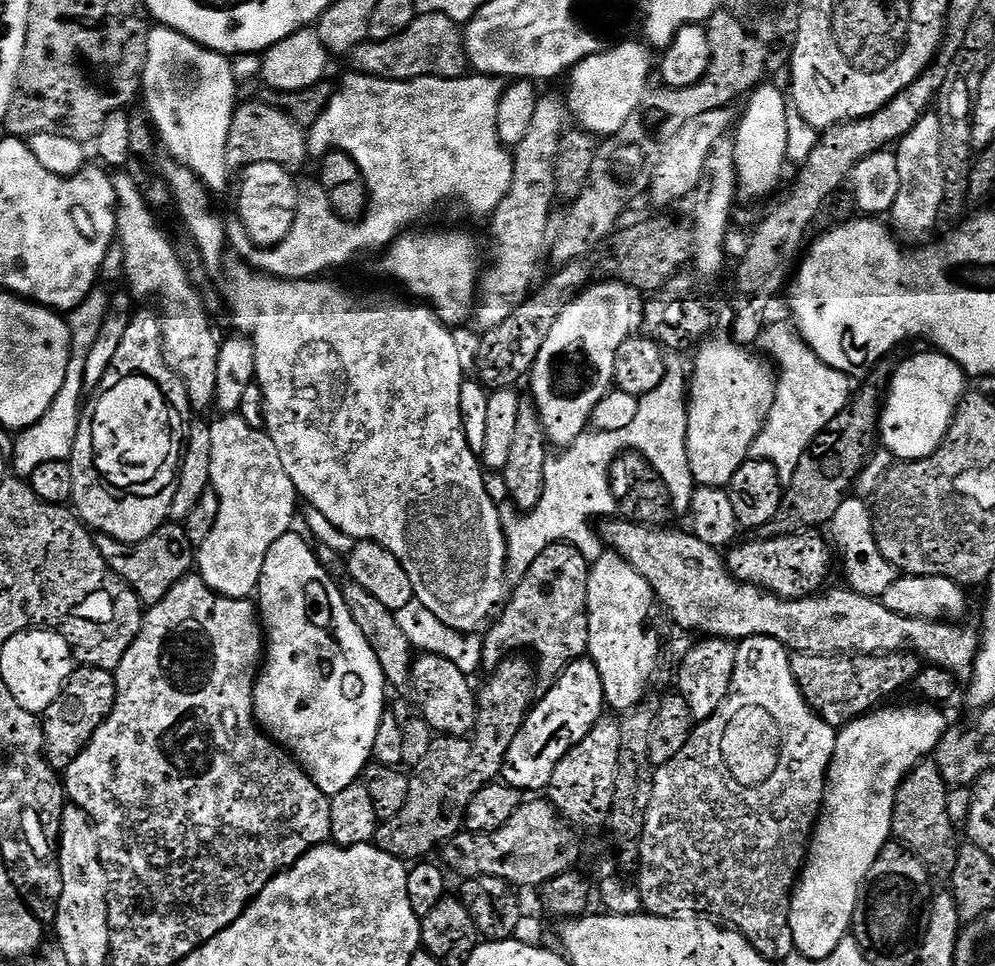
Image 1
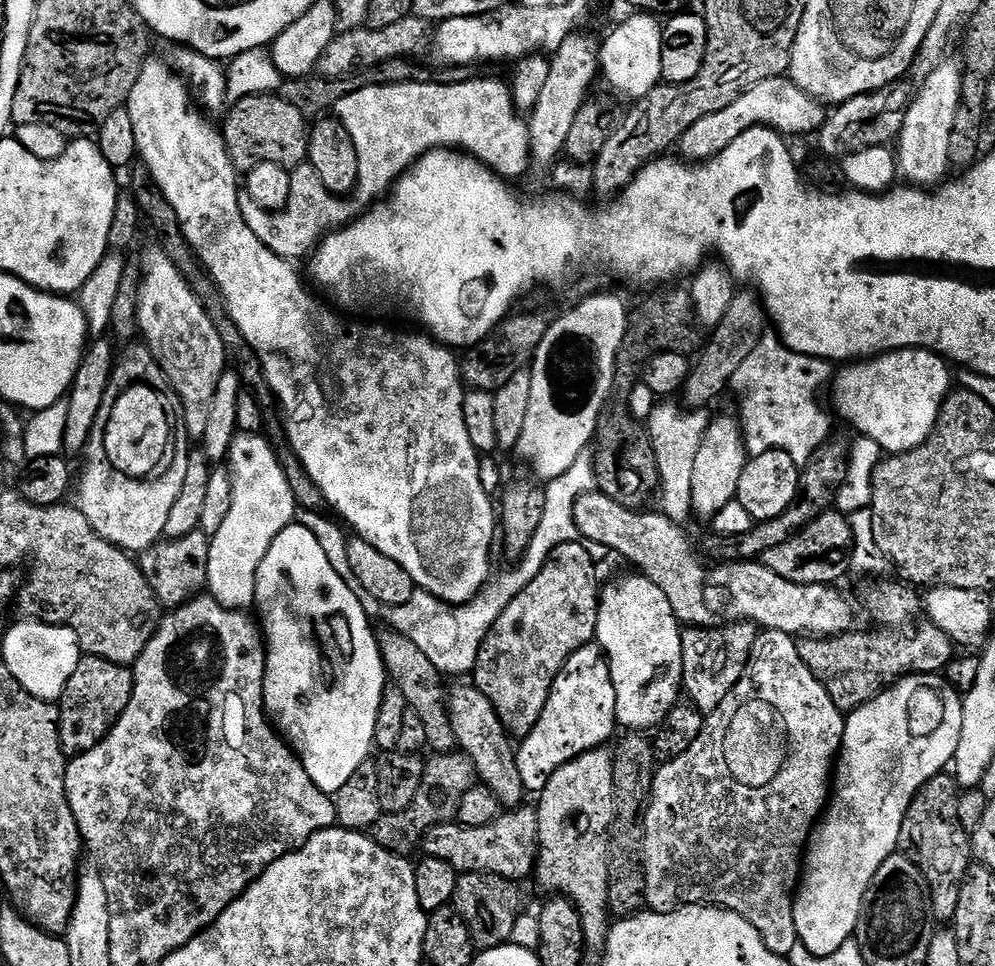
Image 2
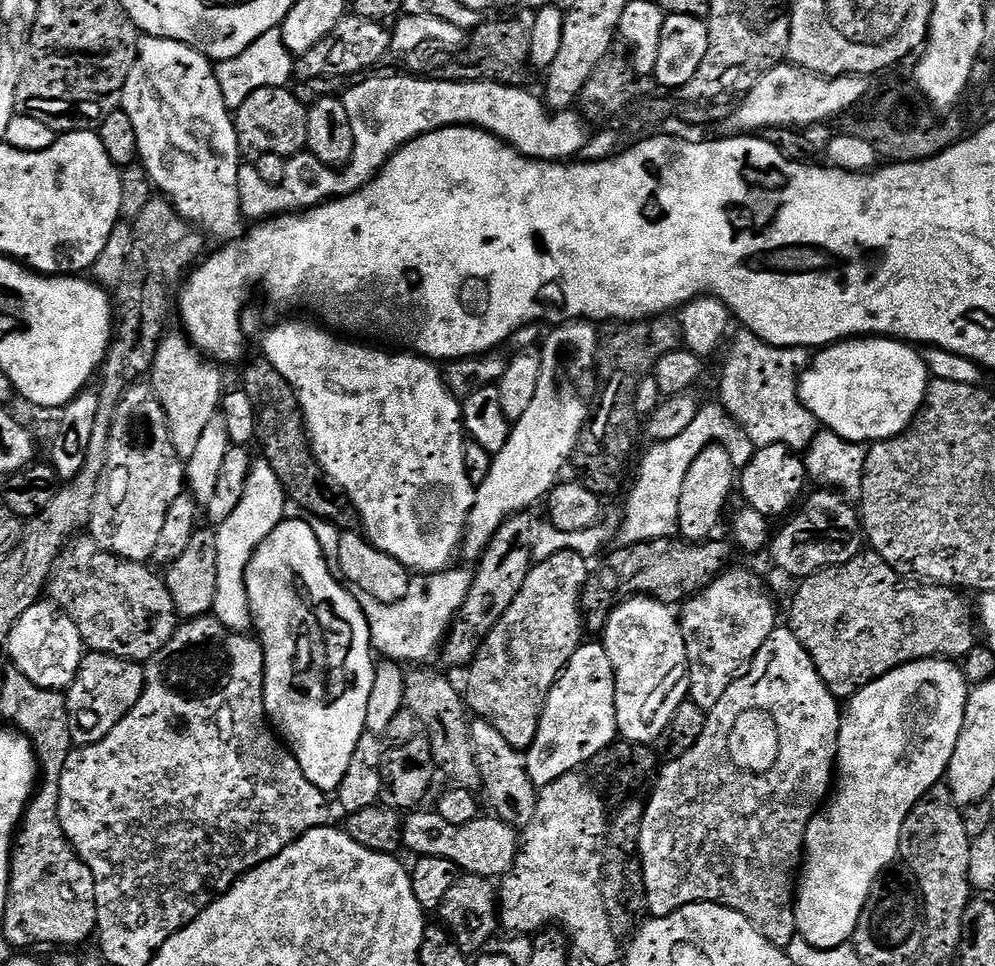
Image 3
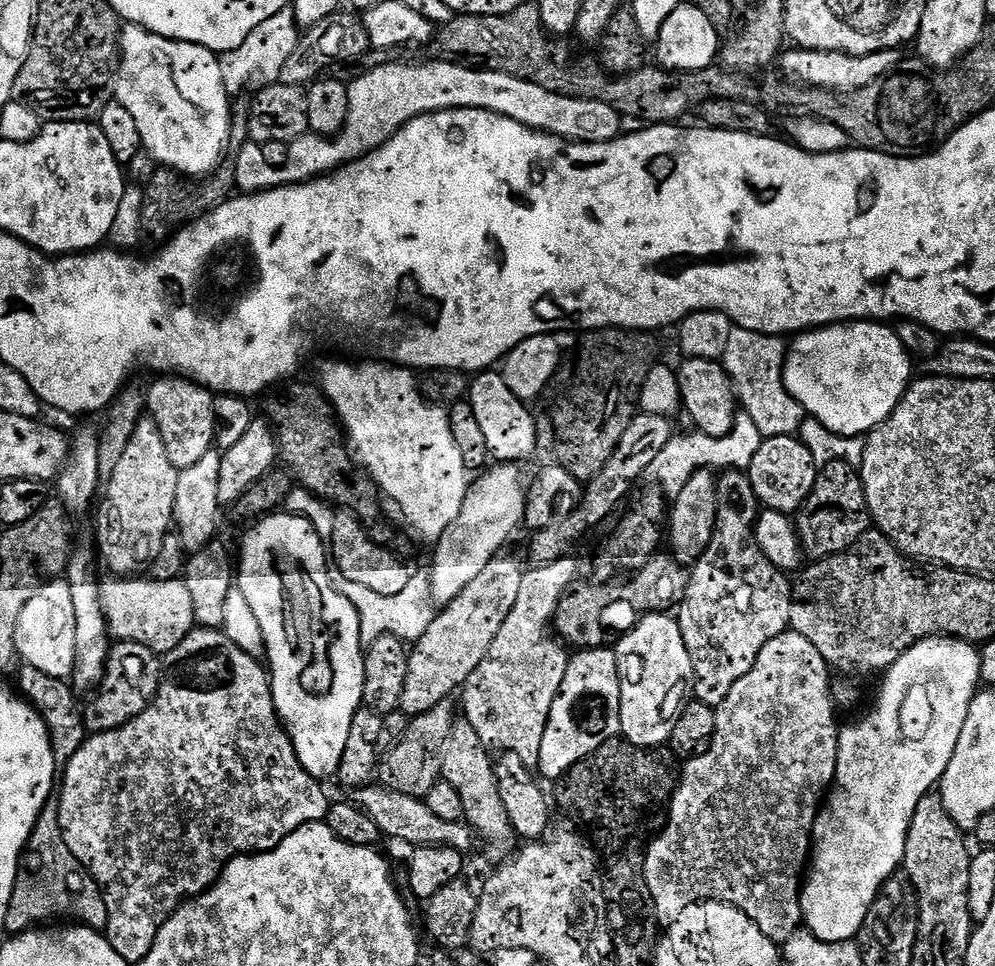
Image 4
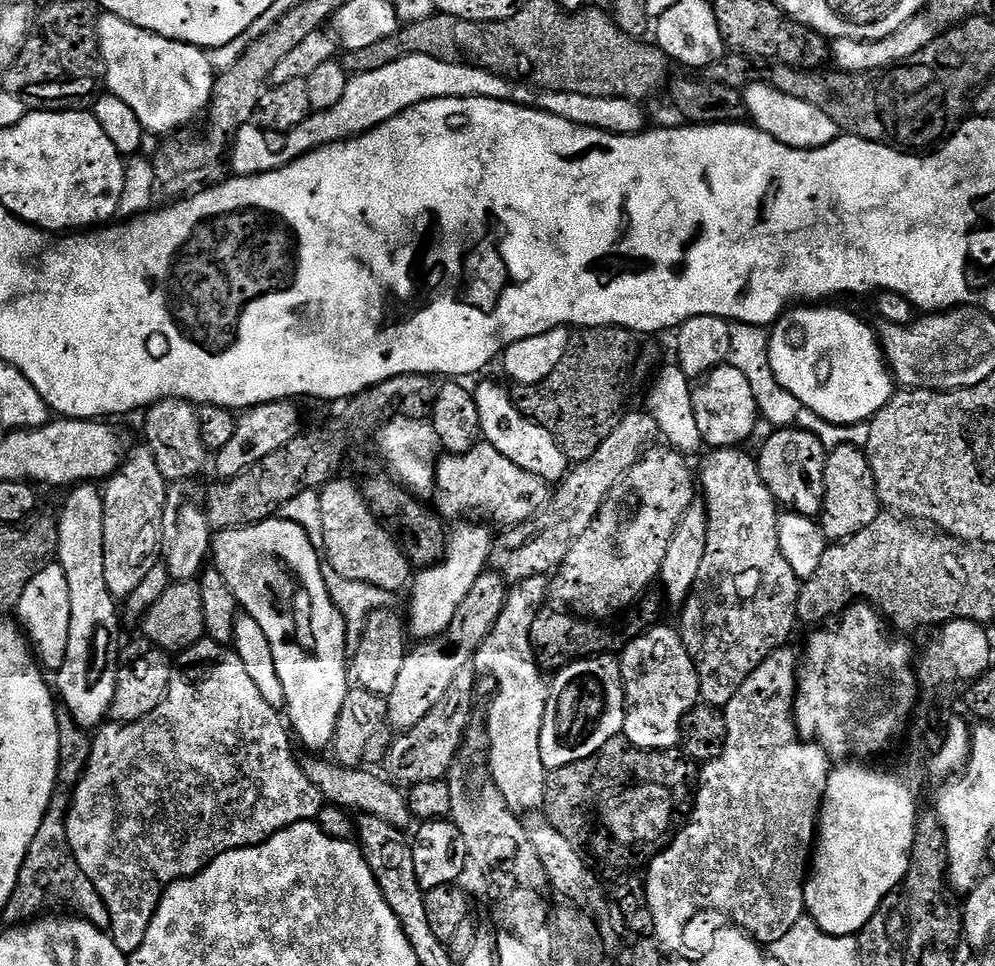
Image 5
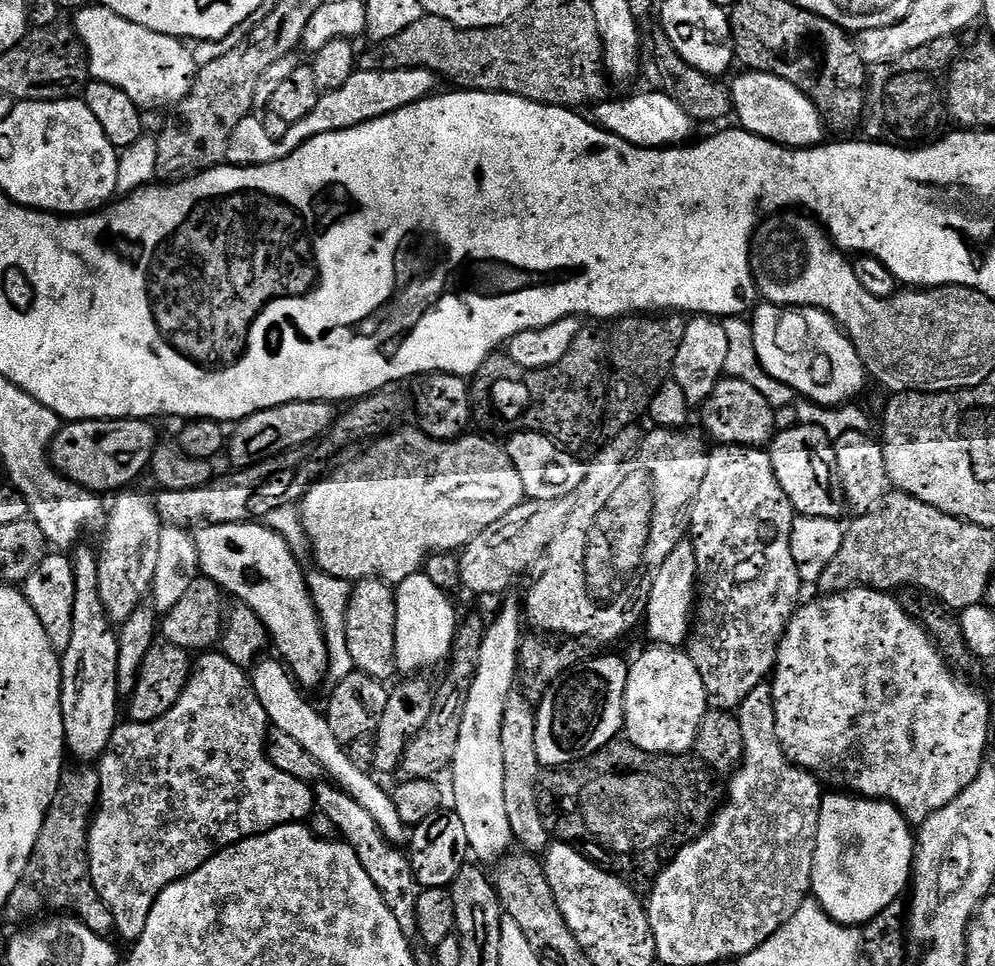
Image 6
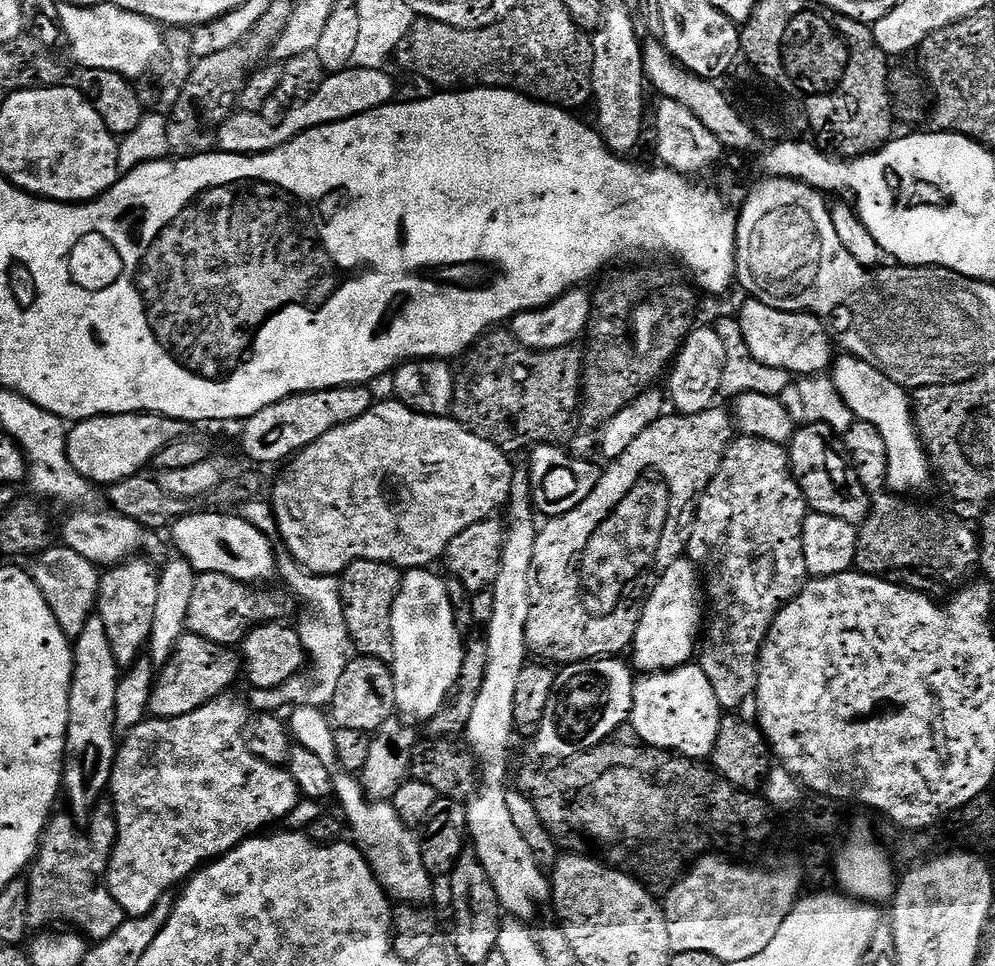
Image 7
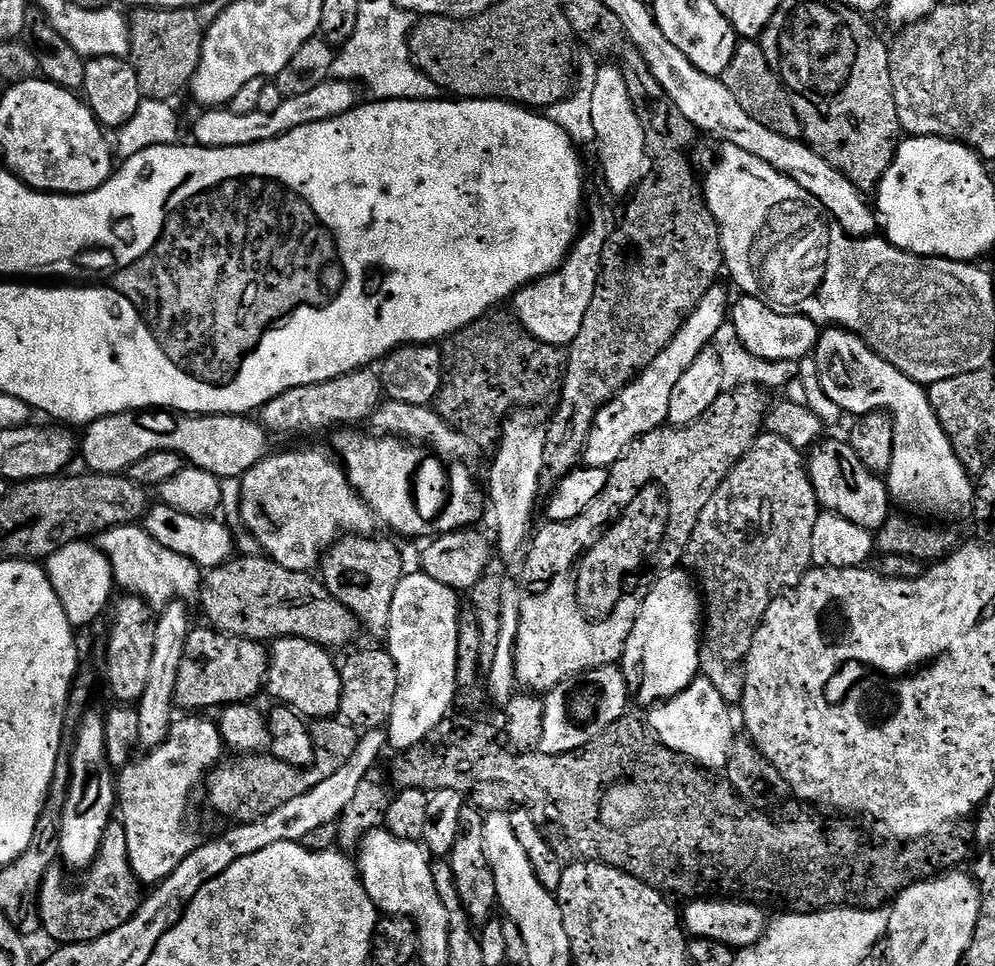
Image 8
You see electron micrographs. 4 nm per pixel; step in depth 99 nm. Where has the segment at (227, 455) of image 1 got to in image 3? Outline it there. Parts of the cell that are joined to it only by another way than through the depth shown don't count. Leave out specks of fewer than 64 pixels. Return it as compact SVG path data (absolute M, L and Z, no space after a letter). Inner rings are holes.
M263 458L257 459L246 478L242 502L234 509L234 514L230 514L230 518L215 529L218 538L218 591L214 596L211 615L231 632L247 633L253 627L250 598L246 594L246 570L258 546L262 546L262 542L266 542L268 535L285 519L285 501L278 474L270 470Z

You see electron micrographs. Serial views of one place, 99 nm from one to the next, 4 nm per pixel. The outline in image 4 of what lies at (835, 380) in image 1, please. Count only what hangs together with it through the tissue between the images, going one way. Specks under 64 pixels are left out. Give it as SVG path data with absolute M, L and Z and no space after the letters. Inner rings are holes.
M734 326L722 357L724 371L736 389L739 407L750 414L750 418L754 418L754 426L758 426L765 438L796 436L806 419L804 407L789 394L784 385L784 361L788 359L788 349L785 337L767 336Z

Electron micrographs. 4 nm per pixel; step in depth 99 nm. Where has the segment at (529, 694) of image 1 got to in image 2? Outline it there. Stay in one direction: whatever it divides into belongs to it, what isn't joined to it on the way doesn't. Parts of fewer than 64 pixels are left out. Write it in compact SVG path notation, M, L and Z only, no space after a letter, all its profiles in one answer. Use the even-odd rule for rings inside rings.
M453 750L433 755L431 758L433 760L429 759L424 765L422 786L418 786L414 802L410 802L406 810L381 814L371 821L370 839L378 846L382 846L382 850L395 856L411 857L411 852L421 847L429 830L439 824L453 823L462 794L466 794L466 790L470 790L477 783L476 767L463 752Z

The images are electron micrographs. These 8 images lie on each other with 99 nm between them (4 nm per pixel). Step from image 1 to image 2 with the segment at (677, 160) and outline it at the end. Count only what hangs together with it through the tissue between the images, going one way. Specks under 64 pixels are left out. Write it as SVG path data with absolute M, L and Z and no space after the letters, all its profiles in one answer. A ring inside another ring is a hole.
M787 75L766 78L766 82L758 82L747 88L738 98L734 98L734 102L726 106L726 110L718 110L714 114L706 114L706 118L698 118L698 122L694 122L694 126L690 126L686 134L682 134L678 152L685 156L685 161L707 162L722 154L722 150L726 150L726 146L730 146L734 138L751 128L775 128L777 132L789 137L796 136L799 132L816 134L824 125L825 119L825 105L805 94Z

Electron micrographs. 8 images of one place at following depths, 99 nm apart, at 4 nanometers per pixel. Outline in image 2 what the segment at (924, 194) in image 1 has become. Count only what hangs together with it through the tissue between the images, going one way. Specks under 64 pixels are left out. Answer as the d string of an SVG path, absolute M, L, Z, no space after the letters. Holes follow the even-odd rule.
M948 58L936 67L920 88L916 89L916 97L908 107L904 125L894 144L896 167L899 175L903 179L904 176L908 179L905 181L909 185L928 190L939 185L949 175L947 147L950 142L950 129L954 126L954 113L958 110L963 81L961 65L957 61L955 64L952 58Z

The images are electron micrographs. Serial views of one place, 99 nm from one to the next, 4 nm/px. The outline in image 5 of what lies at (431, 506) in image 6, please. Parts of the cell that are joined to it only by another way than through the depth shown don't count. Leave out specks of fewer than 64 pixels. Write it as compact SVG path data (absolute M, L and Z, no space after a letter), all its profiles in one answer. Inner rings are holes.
M487 442L476 444L466 454L441 455L435 468L435 507L444 518L468 516L473 512L476 516L489 516L496 524L504 524L500 526L511 526L539 516L550 500L547 480L522 470L522 466L514 466L510 458L498 454L498 450ZM333 478L319 489L321 500L323 555L329 569L354 582L369 583L389 594L409 587L410 565L399 546L397 537L389 532L368 509L359 487L348 480Z

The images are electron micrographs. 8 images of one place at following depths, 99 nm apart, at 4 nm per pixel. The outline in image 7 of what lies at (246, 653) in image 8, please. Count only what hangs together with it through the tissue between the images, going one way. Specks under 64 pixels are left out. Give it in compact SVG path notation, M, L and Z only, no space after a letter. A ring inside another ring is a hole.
M185 631L184 635L180 636L178 642L172 647L172 656L156 673L156 683L152 685L150 694L149 713L158 720L178 718L182 714L190 714L194 710L206 706L214 698L225 695L231 689L228 687L242 676L241 657L237 653L235 656L232 652L235 651L231 647L215 644L206 638L198 638L193 632Z

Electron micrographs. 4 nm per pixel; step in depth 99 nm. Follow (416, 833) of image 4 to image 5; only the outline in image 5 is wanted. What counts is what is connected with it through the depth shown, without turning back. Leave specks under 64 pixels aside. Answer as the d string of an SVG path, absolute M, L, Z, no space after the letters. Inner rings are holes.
M308 758L301 761L301 768L304 773L319 789L321 797L330 804L338 805L340 808L347 808L360 816L373 816L382 818L382 822L390 822L390 826L401 830L408 830L413 827L414 817L408 805L407 795L391 780L383 775L375 776L375 771L367 767L359 768L342 767L333 761L326 761L320 758Z

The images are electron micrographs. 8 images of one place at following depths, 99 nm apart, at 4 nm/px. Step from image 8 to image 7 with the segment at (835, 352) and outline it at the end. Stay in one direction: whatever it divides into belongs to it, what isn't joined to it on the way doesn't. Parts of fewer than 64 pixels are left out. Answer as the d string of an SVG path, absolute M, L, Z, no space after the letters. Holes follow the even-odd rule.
M847 354L835 357L830 377L855 419L864 420L870 426L874 426L885 439L888 459L887 491L892 494L922 491L931 480L934 480L934 469L928 453L924 451L920 433L916 430L909 393L890 378L886 378L882 370L870 366L870 362L862 362L856 356Z

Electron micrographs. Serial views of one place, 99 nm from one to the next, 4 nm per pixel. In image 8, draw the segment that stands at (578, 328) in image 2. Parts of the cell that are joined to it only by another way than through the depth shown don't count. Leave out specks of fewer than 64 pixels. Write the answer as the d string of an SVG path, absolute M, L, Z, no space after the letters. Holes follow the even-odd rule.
M416 570L405 575L398 590L394 590L394 602L390 606L390 626L386 633L386 650L394 658L398 670L398 690L394 694L392 717L388 719L386 731L389 745L396 750L412 748L421 744L442 721L449 719L456 702L456 671L458 670L458 618L461 597L450 586L434 582L434 578Z

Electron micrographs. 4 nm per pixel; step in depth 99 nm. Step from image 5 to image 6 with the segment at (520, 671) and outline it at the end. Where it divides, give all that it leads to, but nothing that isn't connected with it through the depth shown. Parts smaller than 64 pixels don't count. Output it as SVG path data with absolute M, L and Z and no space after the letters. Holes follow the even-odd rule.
M514 694L506 702L506 714L502 718L502 766L504 781L502 791L506 798L506 814L510 817L513 841L523 851L543 854L548 851L550 833L538 806L536 789L542 775L542 765L538 762L538 750L534 746L536 733L536 708L522 694Z

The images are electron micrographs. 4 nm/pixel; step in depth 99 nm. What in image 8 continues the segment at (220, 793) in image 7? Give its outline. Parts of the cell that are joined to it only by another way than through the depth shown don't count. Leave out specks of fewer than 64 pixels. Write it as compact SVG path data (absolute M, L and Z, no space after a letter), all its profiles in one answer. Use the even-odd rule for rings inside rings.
M188 714L185 717L185 720L177 719L173 723L169 736L161 745L151 752L143 753L141 760L133 759L118 772L118 820L126 830L130 866L144 886L161 884L201 844L202 836L188 825L188 807L192 804L196 787L199 784L201 787L208 773L225 759L226 745L220 734L219 723L215 719L203 720L205 717L200 714Z

